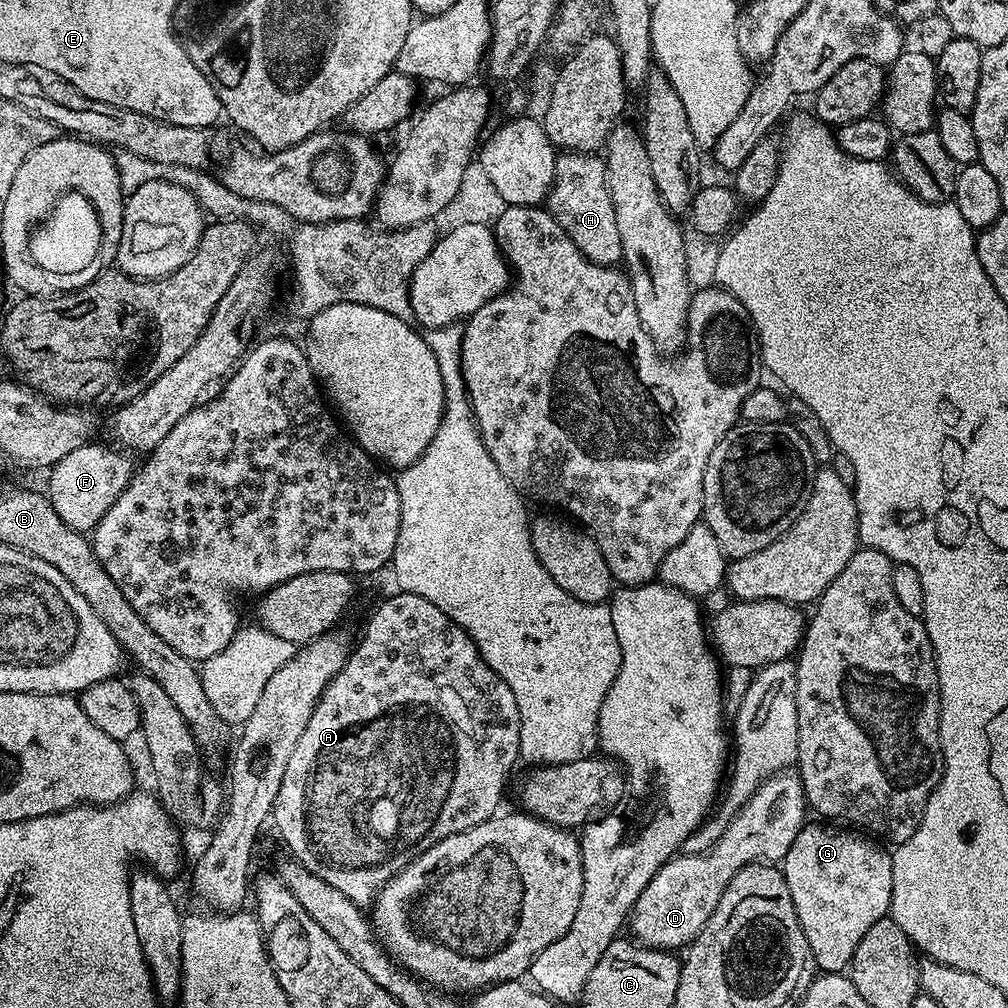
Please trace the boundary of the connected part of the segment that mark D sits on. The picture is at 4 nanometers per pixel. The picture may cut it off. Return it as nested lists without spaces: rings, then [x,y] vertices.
[[[777,774],[765,780],[739,812],[729,819],[732,821],[724,837],[709,852],[700,852],[697,856],[677,854],[656,871],[632,907],[631,935],[650,948],[680,950],[691,944],[702,926],[706,926],[710,914],[714,914],[730,878],[734,878],[738,870],[757,863],[761,858],[768,862],[783,861],[806,823],[804,812],[804,784],[799,775]]]

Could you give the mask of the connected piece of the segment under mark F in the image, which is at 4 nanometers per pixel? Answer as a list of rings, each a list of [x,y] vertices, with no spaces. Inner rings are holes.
[[[89,442],[78,446],[78,450],[70,450],[70,454],[53,464],[47,473],[46,495],[58,518],[62,518],[62,522],[66,522],[66,526],[74,531],[85,534],[91,533],[106,510],[114,506],[122,490],[126,490],[126,486],[132,481],[134,471],[134,464],[127,460],[129,457],[123,451],[115,447],[103,448],[96,443]]]

